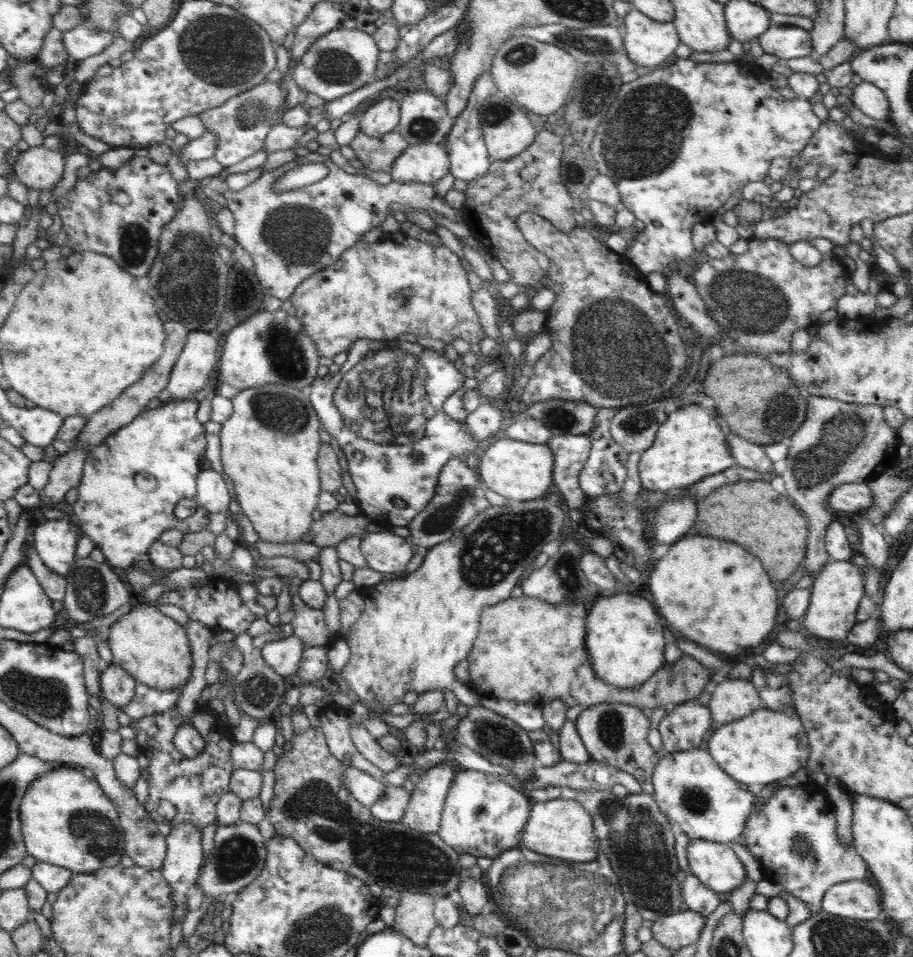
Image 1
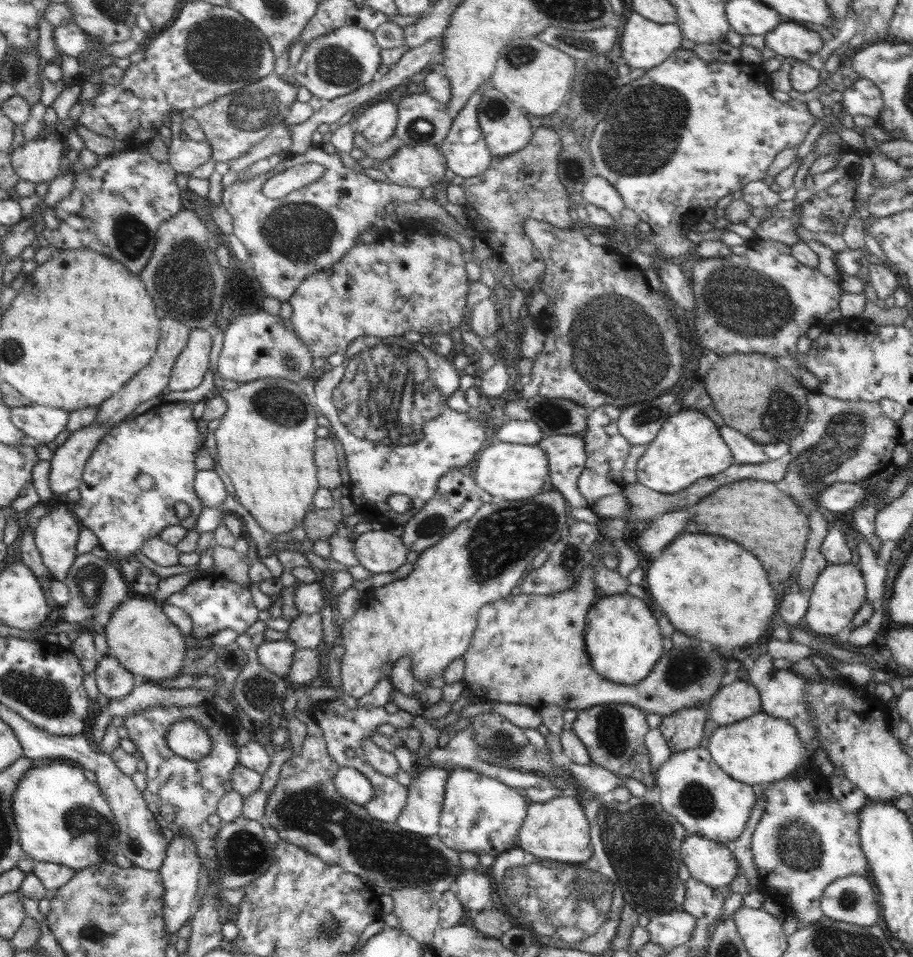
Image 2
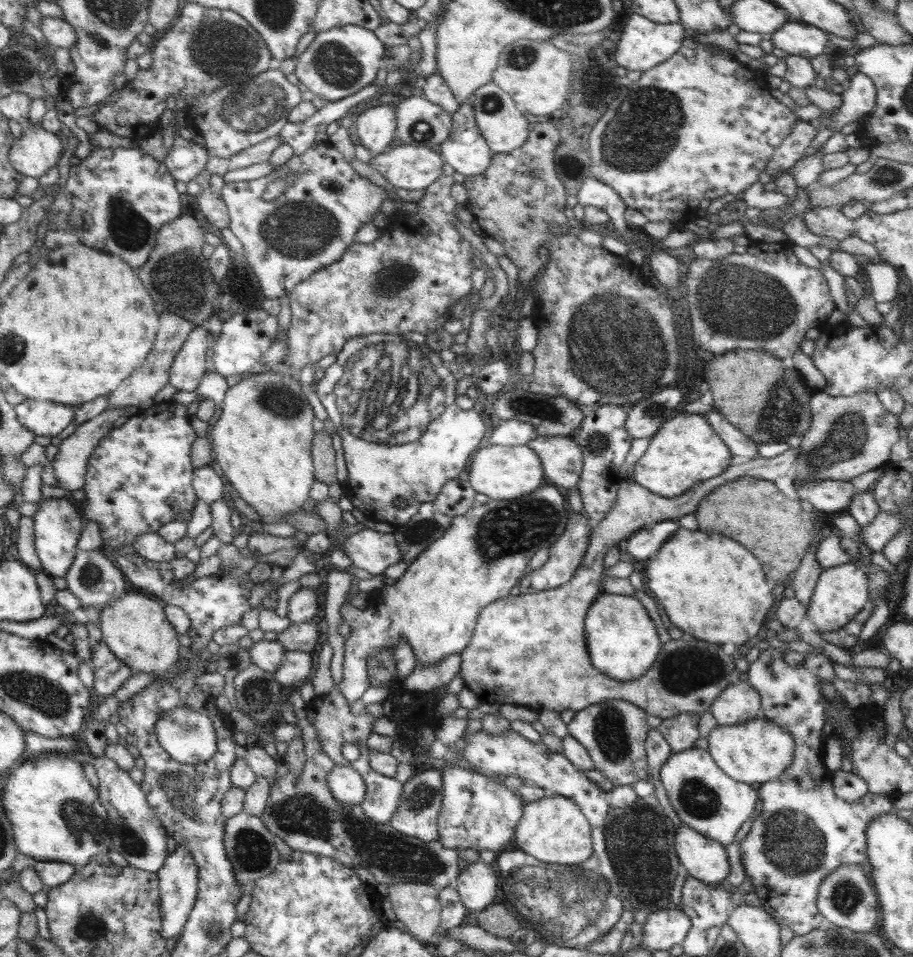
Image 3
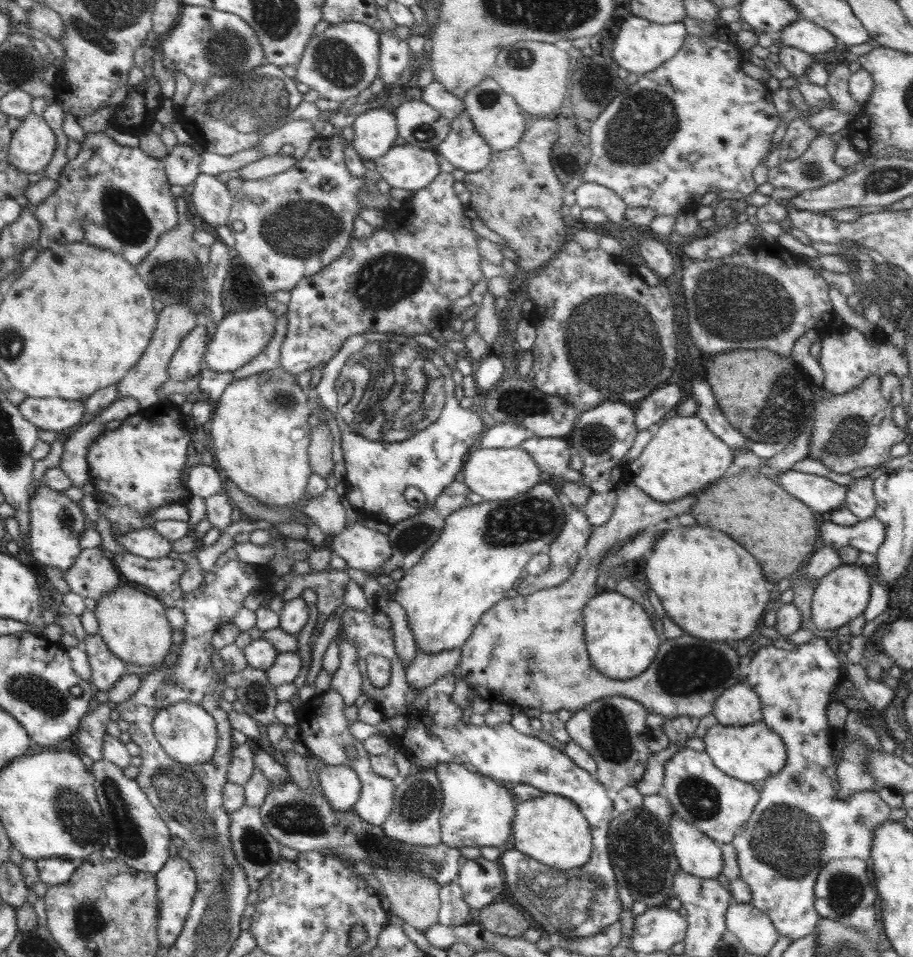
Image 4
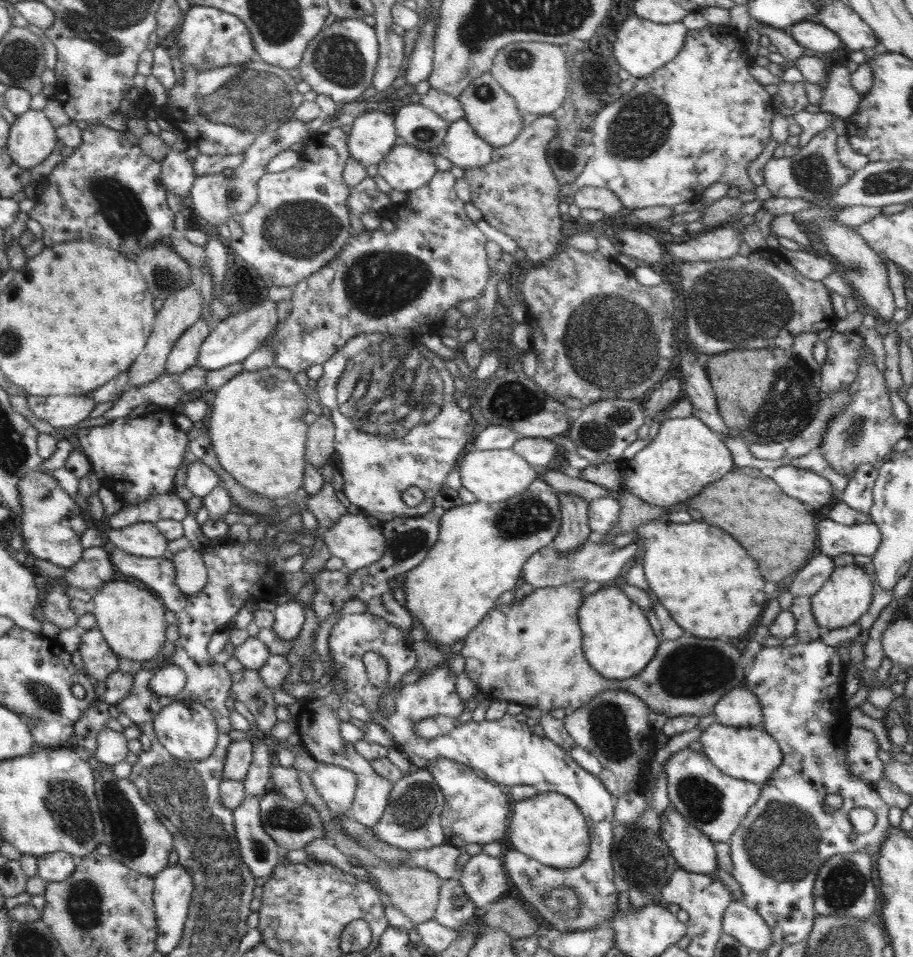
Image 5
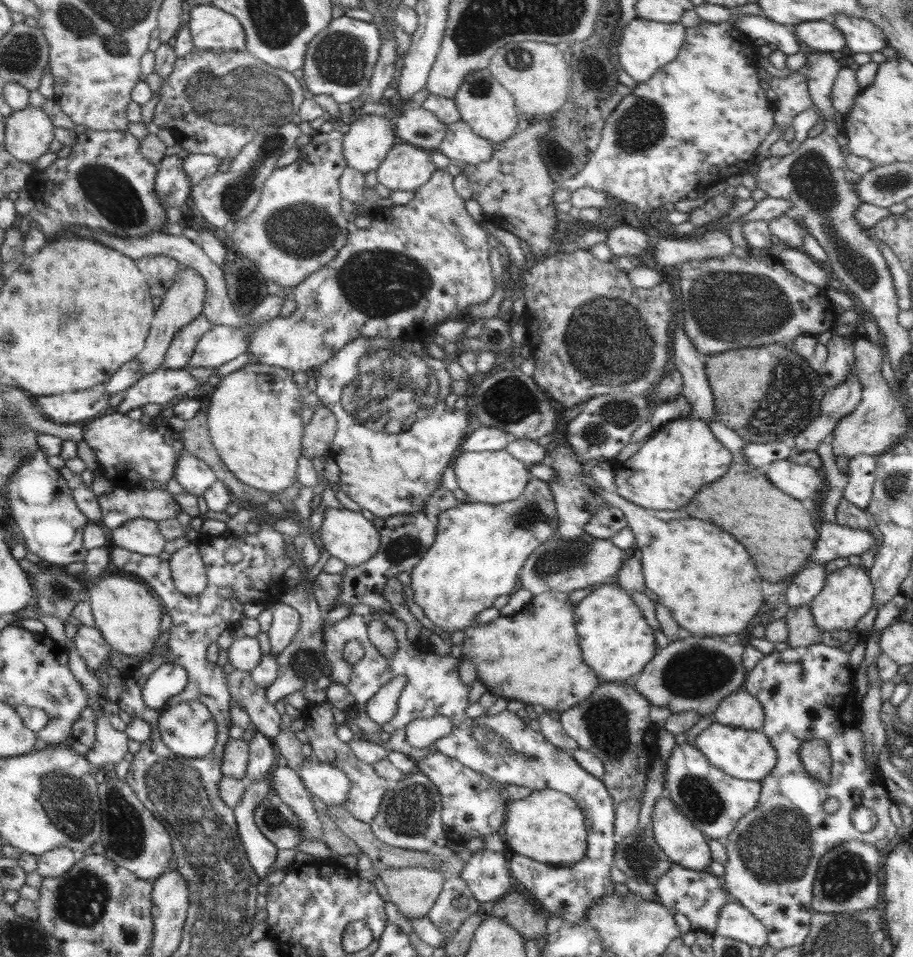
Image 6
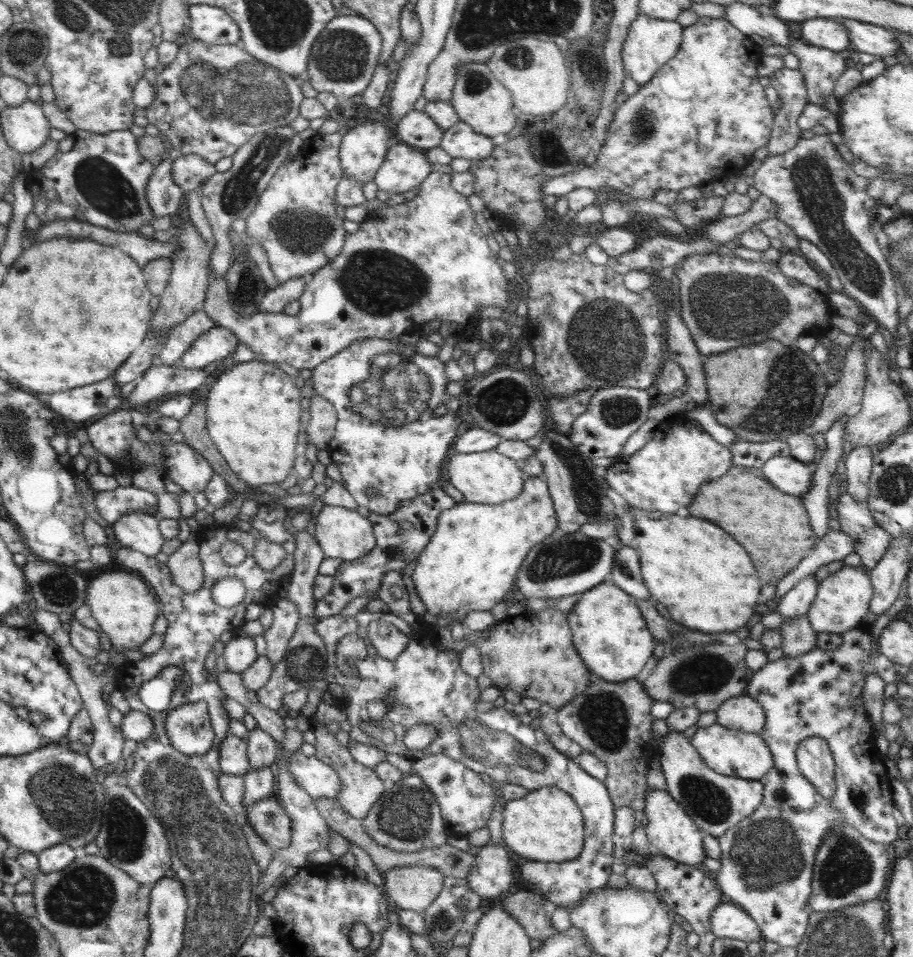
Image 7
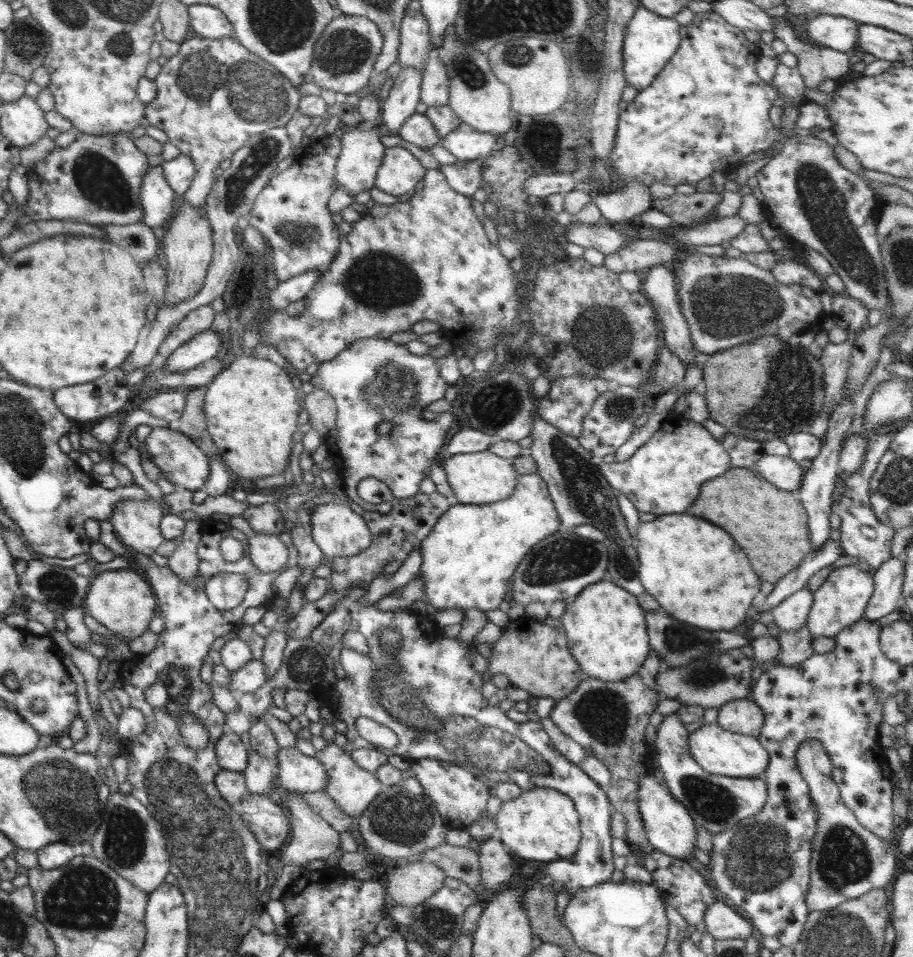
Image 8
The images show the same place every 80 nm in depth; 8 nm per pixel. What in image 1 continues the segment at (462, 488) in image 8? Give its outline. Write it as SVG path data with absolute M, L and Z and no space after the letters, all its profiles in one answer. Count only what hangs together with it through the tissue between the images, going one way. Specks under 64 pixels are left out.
M504 438L490 445L488 450L473 463L478 470L478 478L490 490L505 499L518 502L530 502L545 497L551 492L553 484L554 457L547 444L533 444Z

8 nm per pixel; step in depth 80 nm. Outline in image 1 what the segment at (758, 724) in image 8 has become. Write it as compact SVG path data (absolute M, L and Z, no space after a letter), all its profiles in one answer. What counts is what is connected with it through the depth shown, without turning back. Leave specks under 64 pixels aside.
M727 679L711 688L708 708L716 726L725 725L752 714L762 707L756 687L741 679Z

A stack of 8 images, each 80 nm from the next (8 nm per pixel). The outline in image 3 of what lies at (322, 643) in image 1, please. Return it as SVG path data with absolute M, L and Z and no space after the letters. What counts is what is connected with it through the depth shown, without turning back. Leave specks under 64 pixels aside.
M315 617L300 624L290 624L287 629L277 633L276 641L286 651L310 653L318 642L318 620L319 617Z

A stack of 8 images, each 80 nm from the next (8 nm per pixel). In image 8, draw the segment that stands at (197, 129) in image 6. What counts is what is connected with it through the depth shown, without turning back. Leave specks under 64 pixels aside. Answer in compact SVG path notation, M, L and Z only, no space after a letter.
M190 35L180 43L179 51L161 66L155 78L157 97L145 107L145 117L150 126L156 126L168 136L168 141L189 156L196 167L194 180L184 196L195 209L204 209L205 199L211 192L214 172L222 160L231 159L234 153L255 134L274 126L285 126L298 110L302 97L298 87L278 72L269 62L250 52L235 38L208 40Z

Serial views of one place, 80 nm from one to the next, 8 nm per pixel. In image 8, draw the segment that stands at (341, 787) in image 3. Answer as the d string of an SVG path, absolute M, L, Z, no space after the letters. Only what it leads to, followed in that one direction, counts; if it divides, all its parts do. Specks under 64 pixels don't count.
M294 746L279 747L276 759L277 776L286 791L325 792L329 778L324 765L316 757L304 755Z

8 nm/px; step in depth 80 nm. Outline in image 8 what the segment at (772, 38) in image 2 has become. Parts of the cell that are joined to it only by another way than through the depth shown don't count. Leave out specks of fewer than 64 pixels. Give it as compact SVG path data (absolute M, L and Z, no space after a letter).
M817 14L805 19L805 29L808 38L814 40L814 45L820 47L830 47L832 50L840 52L848 52L850 48L857 45L858 25L851 18L841 17L831 14Z

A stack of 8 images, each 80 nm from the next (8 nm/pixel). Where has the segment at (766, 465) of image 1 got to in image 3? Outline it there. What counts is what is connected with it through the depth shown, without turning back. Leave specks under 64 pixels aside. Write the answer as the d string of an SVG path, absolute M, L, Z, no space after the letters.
M716 408L708 412L705 417L710 427L714 428L714 432L730 449L735 460L746 461L759 456L759 443L748 439L748 436L737 430L730 422L726 422L726 418L722 418L722 414L716 412Z

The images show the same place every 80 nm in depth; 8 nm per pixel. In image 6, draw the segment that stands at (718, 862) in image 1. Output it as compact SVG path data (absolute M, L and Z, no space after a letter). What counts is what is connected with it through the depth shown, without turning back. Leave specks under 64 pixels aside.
M661 796L655 802L650 825L653 830L654 841L670 861L680 867L698 870L698 872L709 868L713 859L710 855L710 847L708 847L708 837L701 830L698 830L698 827L695 827L669 798Z

